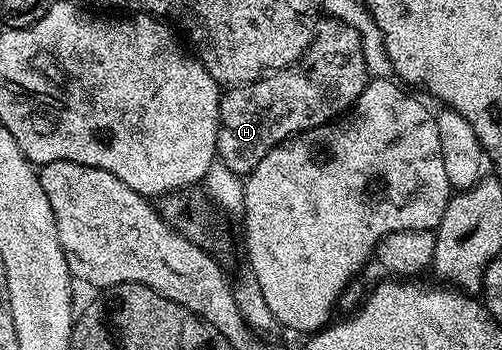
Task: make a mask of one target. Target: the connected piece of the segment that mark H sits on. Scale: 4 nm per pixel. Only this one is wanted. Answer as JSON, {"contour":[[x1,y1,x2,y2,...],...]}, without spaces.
{"contour":[[318,19,317,26,313,29,313,40,301,59,291,66,281,68,278,72,270,72,262,76,260,80,230,87,222,95,216,159,225,164,227,170,231,170,235,175,242,178,249,176,259,162,267,157,268,152,278,144,297,136,300,132,328,124,329,121,336,120,347,113,363,94,370,79,367,62,363,58,360,34,350,24,344,24,342,20]]}

